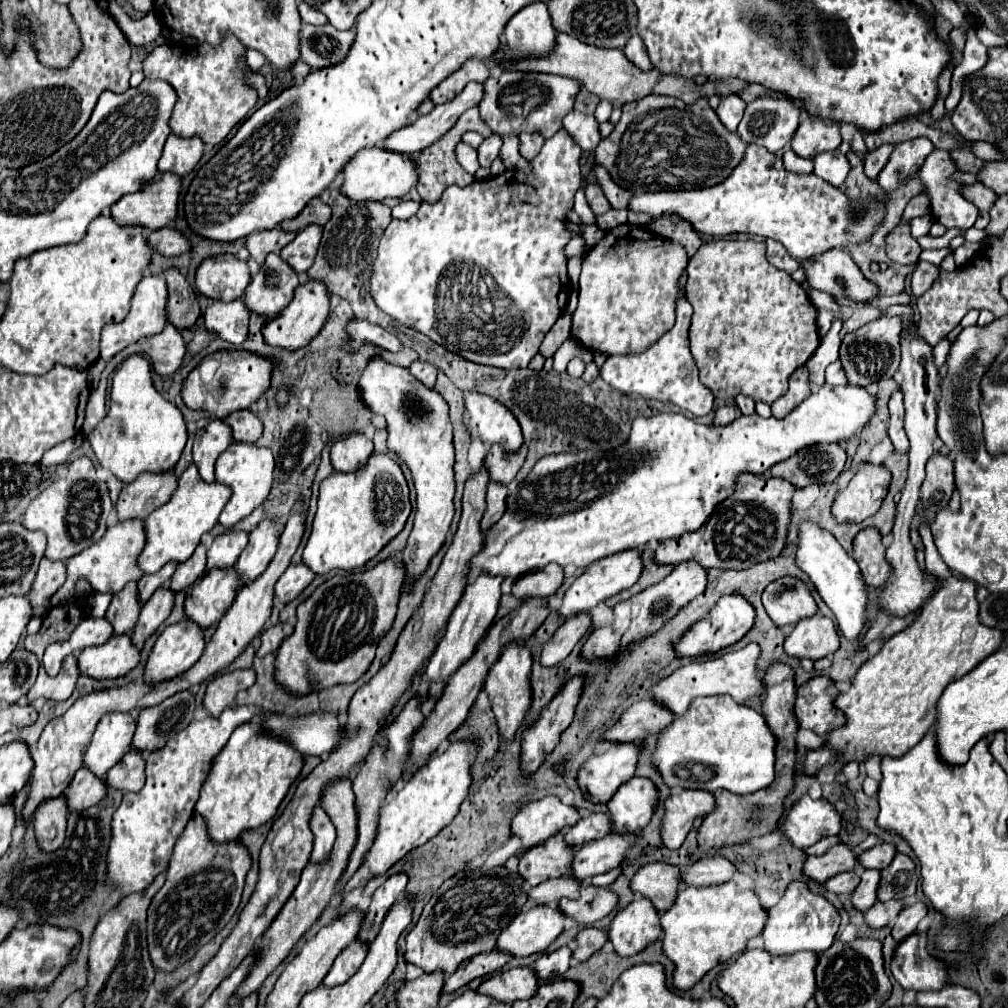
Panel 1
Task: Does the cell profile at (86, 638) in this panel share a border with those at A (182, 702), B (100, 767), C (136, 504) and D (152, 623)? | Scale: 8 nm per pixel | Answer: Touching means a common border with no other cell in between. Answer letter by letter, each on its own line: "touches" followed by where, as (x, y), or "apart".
A: apart
B: apart
C: apart
D: apart

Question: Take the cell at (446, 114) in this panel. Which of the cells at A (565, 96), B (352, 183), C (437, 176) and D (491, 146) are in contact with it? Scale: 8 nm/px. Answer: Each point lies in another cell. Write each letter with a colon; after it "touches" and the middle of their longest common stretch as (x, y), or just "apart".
A: touches (482, 95)
B: touches (394, 151)
C: touches (435, 141)
D: apart

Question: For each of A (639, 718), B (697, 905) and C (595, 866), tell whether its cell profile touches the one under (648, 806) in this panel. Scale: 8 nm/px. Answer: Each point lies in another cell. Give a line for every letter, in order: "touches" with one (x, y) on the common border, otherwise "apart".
A: apart
B: apart
C: touches (623, 835)

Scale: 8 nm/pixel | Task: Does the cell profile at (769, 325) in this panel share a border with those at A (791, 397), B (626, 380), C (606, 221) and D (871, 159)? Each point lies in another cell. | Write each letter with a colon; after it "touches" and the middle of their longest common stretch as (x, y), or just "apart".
A: touches (788, 384)
B: touches (690, 349)
C: apart
D: apart

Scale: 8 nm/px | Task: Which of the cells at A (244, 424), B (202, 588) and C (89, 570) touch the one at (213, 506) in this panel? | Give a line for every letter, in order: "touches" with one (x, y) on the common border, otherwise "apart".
A: apart
B: apart
C: touches (142, 548)

